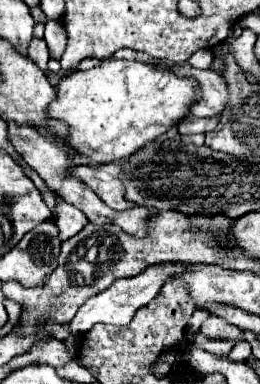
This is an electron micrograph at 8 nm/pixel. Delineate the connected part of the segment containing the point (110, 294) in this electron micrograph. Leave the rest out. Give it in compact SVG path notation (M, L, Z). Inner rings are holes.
M160 264L160 266L148 266L142 274L134 276L134 278L122 278L116 280L110 288L106 288L104 292L92 296L92 300L88 300L84 306L80 306L78 314L74 316L74 320L70 322L70 330L74 336L80 336L84 330L90 330L94 324L104 322L104 324L118 324L118 326L126 326L138 308L146 306L150 300L156 298L156 294L160 292L160 288L176 276L176 264Z

